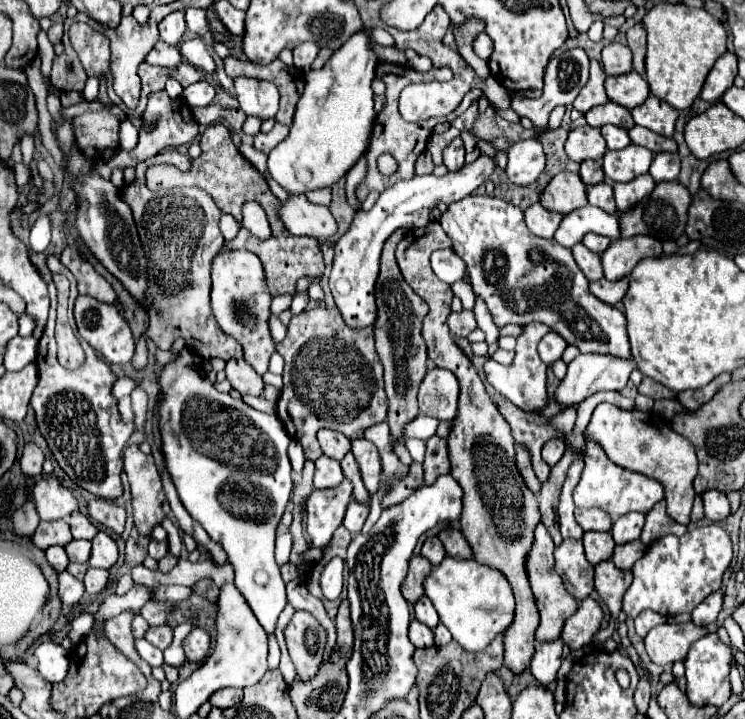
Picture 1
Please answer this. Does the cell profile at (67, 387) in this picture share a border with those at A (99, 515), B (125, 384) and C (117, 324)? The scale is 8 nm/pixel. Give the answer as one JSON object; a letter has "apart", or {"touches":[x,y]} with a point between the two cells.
{"A":{"touches":[103,498]},"B":{"touches":[111,389]},"C":{"touches":[93,349]}}

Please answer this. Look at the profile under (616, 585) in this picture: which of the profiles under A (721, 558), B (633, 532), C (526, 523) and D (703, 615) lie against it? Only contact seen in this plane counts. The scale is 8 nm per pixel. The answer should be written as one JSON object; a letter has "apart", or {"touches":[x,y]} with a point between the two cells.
{"A":{"touches":[627,589]},"B":"apart","C":"apart","D":"apart"}

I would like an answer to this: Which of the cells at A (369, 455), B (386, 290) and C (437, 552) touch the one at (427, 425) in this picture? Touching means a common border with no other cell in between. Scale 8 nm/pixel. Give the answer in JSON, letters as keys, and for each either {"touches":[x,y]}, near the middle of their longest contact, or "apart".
{"A":"apart","B":{"touches":[405,423]},"C":"apart"}

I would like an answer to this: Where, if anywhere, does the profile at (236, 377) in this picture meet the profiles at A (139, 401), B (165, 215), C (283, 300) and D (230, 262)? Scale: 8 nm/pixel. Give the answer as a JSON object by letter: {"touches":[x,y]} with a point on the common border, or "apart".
{"A":"apart","B":{"touches":[234,358]},"C":"apart","D":{"touches":[252,366]}}

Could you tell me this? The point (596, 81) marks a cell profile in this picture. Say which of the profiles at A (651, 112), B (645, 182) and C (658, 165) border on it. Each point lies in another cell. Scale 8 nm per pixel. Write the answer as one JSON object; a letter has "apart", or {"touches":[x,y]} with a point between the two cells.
{"A":"apart","B":"apart","C":"apart"}

